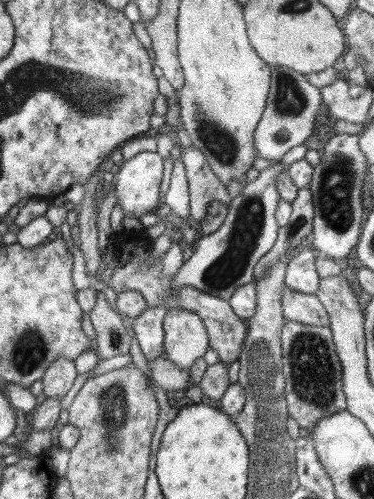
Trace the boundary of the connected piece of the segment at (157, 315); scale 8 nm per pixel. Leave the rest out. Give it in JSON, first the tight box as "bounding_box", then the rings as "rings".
{"bounding_box":[133,306,165,362],"rings":[[[164,306],[148,307],[141,315],[133,319],[136,338],[148,362],[154,362],[156,358],[160,358],[160,355],[165,356],[163,347],[165,313]]]}

